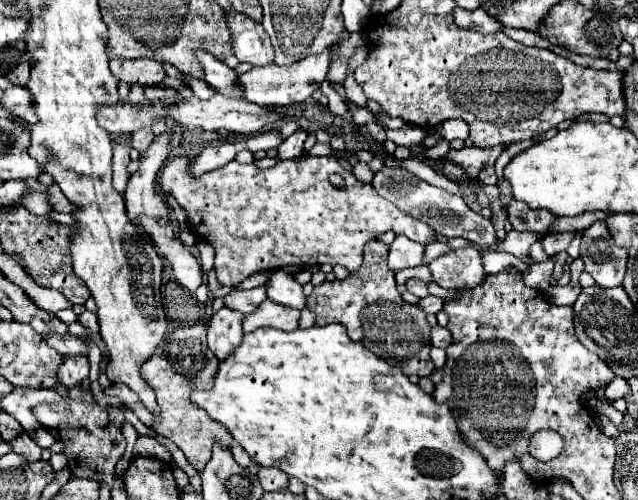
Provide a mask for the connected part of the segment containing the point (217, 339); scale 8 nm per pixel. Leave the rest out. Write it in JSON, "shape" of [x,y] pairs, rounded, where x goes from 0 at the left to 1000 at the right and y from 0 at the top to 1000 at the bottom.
{"shape":[[[343,618],[328,646],[324,662],[324,690],[340,710],[340,718],[353,718],[365,706],[365,694],[381,674],[381,630],[365,618]]]}

